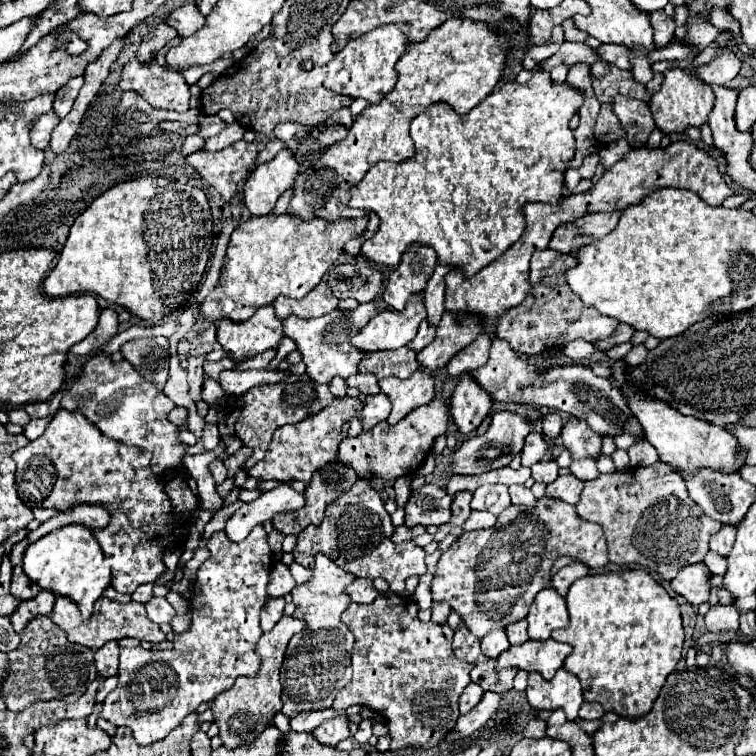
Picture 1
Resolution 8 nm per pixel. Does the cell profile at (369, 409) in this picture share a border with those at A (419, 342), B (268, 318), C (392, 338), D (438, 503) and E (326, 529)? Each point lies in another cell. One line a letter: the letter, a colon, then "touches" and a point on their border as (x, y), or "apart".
A: apart
B: apart
C: apart
D: apart
E: apart

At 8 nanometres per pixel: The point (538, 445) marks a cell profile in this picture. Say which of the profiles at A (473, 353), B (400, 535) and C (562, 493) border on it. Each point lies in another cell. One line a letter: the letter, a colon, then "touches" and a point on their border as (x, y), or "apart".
A: apart
B: apart
C: apart

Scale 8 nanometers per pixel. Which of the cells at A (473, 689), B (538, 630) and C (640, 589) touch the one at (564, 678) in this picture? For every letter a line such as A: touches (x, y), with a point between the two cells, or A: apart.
A: apart
B: apart
C: touches (577, 679)

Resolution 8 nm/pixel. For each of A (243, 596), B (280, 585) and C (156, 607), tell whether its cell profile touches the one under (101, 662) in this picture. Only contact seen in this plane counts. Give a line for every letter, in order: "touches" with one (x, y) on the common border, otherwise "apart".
A: touches (118, 661)
B: apart
C: apart

